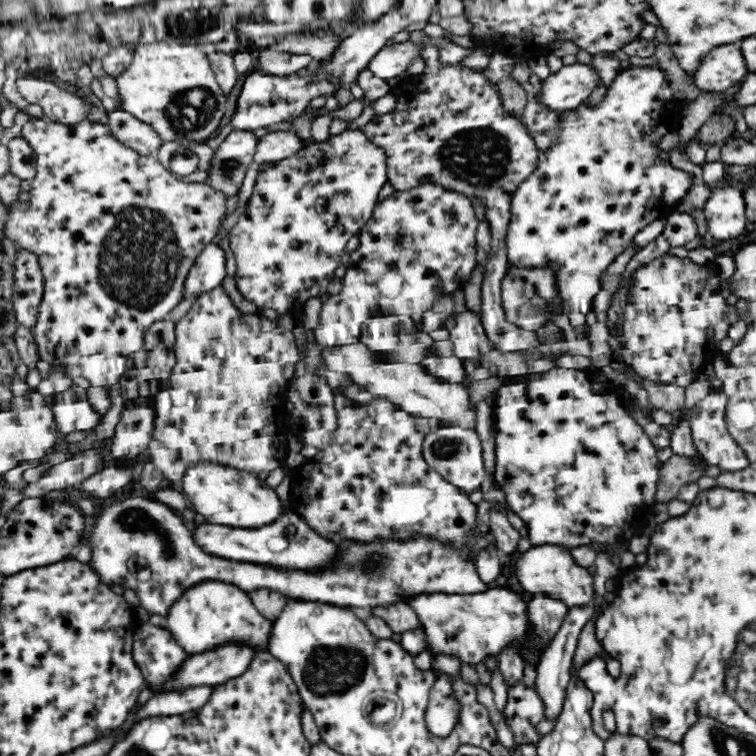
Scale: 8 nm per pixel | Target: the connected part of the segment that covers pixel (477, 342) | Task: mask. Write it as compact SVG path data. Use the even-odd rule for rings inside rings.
M466 310L455 316L456 324L449 331L448 338L452 341L454 356L460 359L475 360L480 367L479 356L492 350L482 326L479 314Z

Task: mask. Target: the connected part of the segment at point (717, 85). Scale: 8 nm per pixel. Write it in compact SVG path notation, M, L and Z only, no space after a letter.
M728 44L728 46L718 46L714 48L714 52L709 52L708 55L702 59L701 67L698 68L697 76L695 77L695 84L700 91L703 92L725 92L727 88L738 82L745 82L742 80L744 76L749 75L749 66L746 70L746 64L744 64L744 58L742 58L742 52L734 46L734 44Z

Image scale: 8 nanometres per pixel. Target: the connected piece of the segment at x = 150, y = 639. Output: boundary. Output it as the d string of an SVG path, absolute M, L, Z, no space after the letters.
M147 623L134 632L131 658L149 686L165 681L188 656L166 628Z

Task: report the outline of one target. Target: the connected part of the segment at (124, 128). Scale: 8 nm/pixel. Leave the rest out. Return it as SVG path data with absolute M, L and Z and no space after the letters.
M121 108L107 114L107 124L113 135L122 145L137 150L138 154L156 154L162 147L162 141L157 132L145 122L140 122L133 114L124 112Z

